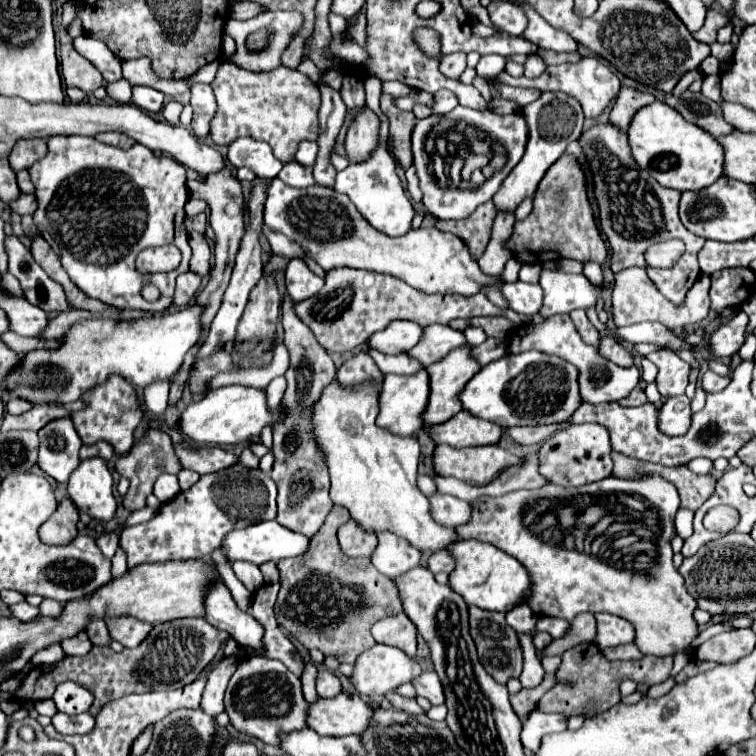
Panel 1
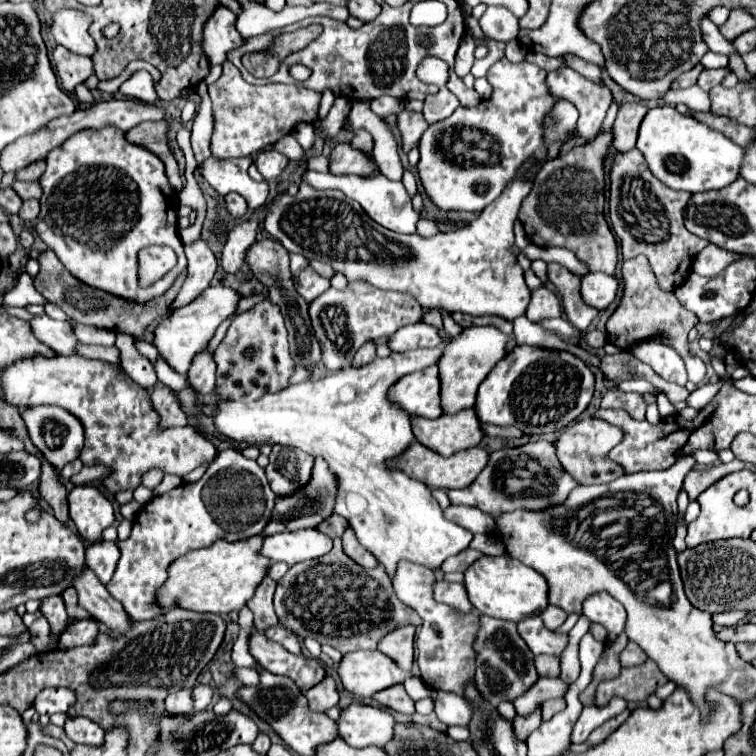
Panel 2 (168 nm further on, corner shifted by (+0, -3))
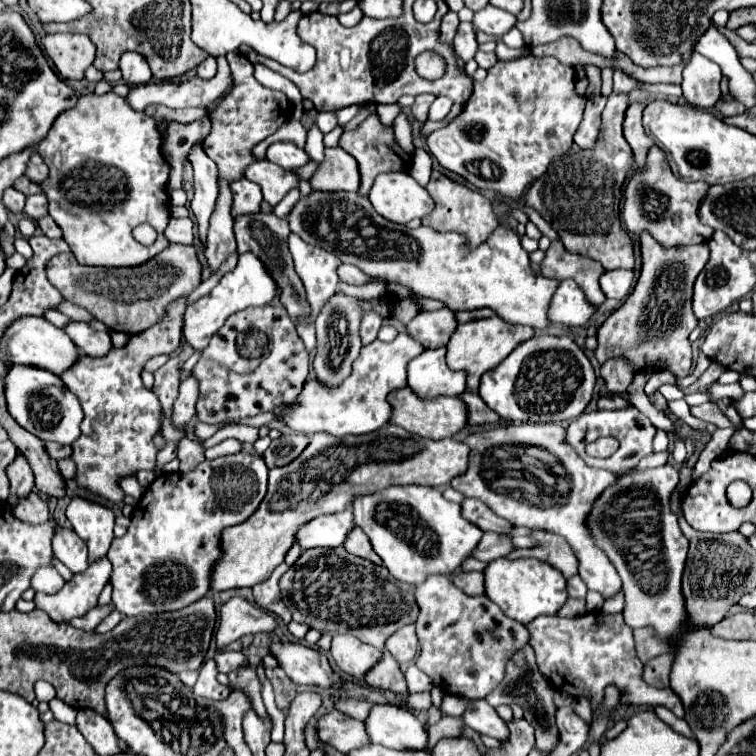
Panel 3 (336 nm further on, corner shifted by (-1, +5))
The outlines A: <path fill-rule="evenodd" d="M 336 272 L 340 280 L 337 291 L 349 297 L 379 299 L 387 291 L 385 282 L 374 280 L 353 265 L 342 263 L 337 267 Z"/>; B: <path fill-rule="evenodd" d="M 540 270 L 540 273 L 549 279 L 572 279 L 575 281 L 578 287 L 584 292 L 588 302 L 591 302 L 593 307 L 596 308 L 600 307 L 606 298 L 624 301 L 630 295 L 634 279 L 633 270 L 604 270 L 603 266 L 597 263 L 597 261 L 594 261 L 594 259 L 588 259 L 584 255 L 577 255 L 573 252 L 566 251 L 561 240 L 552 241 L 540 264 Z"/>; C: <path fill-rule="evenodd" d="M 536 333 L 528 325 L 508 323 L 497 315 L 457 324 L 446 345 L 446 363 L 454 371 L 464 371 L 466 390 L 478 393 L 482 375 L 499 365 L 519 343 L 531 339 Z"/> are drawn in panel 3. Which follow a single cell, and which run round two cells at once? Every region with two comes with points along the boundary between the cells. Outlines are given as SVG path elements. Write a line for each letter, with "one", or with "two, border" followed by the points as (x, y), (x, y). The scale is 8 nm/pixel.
A: two, border (375, 280), (360, 285), (340, 281)
B: two, border (604, 270), (600, 274), (598, 282), (605, 298)
C: one

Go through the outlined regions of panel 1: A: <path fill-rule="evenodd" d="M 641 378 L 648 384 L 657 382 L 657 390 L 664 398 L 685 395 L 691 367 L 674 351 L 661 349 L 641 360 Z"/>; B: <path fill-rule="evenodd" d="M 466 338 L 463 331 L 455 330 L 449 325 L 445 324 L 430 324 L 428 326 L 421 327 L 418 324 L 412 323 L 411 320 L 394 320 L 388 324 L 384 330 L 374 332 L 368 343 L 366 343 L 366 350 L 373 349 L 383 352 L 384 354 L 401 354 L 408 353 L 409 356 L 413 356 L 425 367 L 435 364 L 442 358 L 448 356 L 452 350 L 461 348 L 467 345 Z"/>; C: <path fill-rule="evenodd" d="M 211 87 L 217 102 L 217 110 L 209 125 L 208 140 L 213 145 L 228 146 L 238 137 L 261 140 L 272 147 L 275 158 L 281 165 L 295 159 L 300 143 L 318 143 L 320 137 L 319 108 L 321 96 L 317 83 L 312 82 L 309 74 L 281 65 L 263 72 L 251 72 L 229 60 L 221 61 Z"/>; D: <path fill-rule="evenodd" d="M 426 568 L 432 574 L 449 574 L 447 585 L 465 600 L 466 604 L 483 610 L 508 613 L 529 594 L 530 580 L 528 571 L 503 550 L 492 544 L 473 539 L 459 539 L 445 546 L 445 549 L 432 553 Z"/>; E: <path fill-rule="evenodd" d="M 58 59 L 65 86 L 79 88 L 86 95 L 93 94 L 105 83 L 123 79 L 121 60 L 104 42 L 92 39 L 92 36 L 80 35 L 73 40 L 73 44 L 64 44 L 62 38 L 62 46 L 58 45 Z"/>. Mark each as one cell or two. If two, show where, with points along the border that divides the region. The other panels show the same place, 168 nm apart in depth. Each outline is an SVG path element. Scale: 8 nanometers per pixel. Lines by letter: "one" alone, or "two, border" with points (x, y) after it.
A: two, border (644, 357), (657, 368), (655, 380)
B: two, border (423, 327), (422, 335), (418, 342), (408, 352)
C: one
D: two, border (445, 548), (452, 556), (455, 564), (449, 575)
E: two, border (73, 44), (73, 47), (96, 68), (105, 82)

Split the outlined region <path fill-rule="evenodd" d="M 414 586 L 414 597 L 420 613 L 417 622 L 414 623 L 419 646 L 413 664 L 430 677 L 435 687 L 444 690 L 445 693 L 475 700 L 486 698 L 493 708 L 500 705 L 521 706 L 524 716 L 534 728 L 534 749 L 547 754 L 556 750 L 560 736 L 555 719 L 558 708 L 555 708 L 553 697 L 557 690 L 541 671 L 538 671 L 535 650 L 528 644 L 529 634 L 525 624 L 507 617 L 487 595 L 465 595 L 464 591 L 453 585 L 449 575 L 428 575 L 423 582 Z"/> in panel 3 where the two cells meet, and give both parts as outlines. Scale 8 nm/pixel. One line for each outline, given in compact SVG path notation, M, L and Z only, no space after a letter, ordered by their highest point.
M428 575L415 586L415 600L420 609L416 627L418 637L418 654L413 662L423 673L426 673L434 683L445 693L468 697L469 699L486 698L495 686L504 679L506 663L513 654L527 646L529 634L525 624L518 623L507 617L500 607L489 600L487 595L470 596L465 595L452 583L449 575Z
M527 644L522 650L513 654L512 658L509 658L509 662L506 663L504 679L487 694L486 700L493 708L500 705L513 706L516 704L516 706L521 706L524 716L534 728L534 749L550 754L556 750L557 742L560 742L555 719L558 708L555 708L553 703L555 692L557 692L555 686L544 677L541 671L538 671L535 650L530 647L530 644Z

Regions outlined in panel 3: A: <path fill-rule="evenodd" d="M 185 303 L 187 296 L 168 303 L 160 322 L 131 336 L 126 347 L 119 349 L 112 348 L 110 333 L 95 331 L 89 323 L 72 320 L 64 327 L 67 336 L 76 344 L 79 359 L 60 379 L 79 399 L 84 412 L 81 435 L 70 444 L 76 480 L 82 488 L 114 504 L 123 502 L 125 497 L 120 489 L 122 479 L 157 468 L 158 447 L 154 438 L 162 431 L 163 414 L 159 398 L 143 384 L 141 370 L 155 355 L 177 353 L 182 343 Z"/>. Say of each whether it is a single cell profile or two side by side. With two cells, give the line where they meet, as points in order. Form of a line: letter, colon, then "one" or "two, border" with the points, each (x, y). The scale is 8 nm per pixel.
A: two, border (112, 349), (99, 357), (84, 353), (79, 354)

